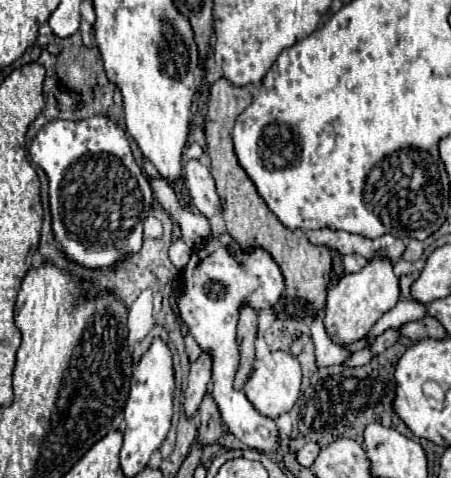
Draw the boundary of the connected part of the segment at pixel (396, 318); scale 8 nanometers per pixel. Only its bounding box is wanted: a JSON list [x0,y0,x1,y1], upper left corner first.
[369,301,427,343]

